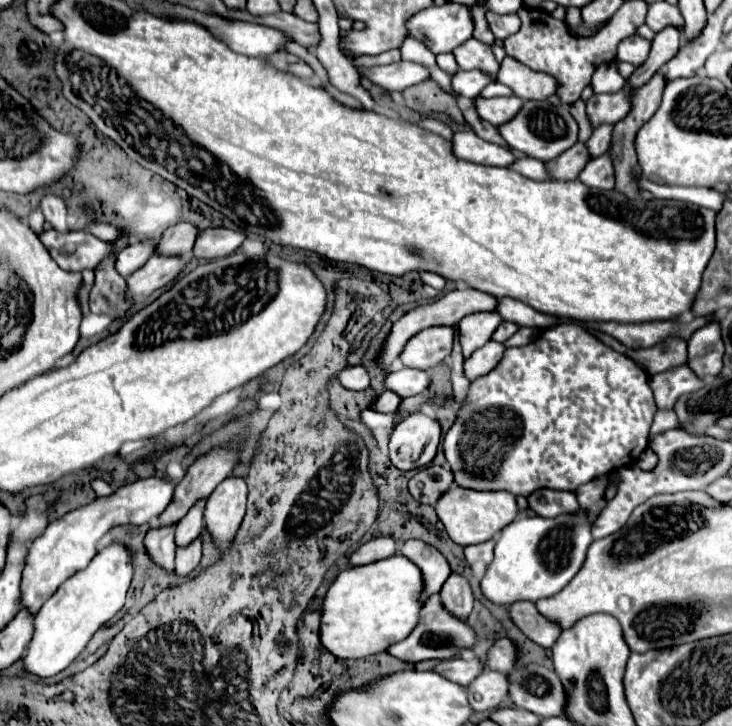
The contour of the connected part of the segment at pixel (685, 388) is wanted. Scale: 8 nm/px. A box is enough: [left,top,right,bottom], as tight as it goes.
[650,365,704,410]

